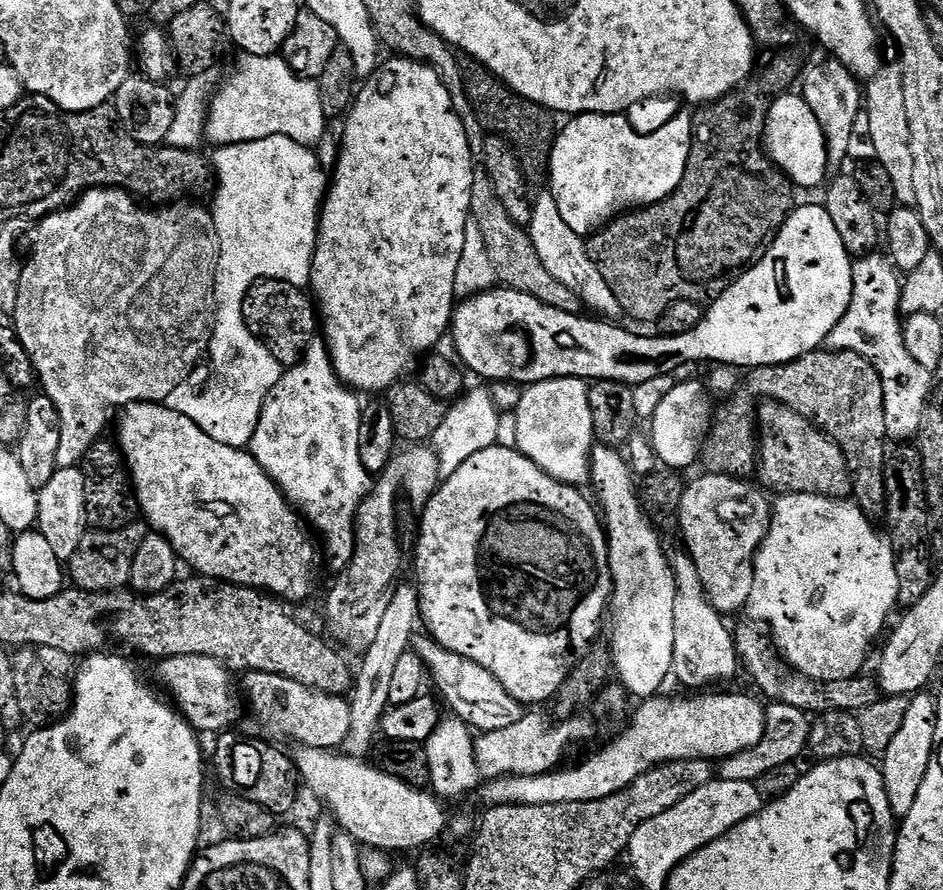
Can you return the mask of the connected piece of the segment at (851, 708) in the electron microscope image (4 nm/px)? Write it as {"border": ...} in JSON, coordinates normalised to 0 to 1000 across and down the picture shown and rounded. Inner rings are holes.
{"border":[[[805,700],[785,701],[778,706],[778,718],[780,720],[780,735],[785,739],[788,754],[793,754],[793,760],[811,778],[815,783],[815,788],[832,791],[834,793],[842,793],[846,798],[858,802],[869,802],[871,800],[901,800],[911,802],[916,796],[934,787],[935,774],[928,763],[925,764],[919,757],[903,760],[900,764],[885,764],[884,766],[874,766],[864,764],[858,760],[850,758],[844,752],[837,748],[835,742],[823,731],[822,724],[812,713],[811,707]]]}

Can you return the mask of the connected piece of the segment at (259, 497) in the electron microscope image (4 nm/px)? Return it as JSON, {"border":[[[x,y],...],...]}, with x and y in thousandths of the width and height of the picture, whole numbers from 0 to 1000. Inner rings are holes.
{"border":[[[174,452],[137,454],[128,467],[131,469],[127,472],[125,502],[131,510],[138,539],[146,557],[148,553],[152,583],[158,590],[161,588],[160,592],[179,607],[188,626],[196,635],[199,633],[205,644],[221,647],[224,652],[236,652],[240,656],[275,661],[301,676],[322,674],[330,667],[335,656],[332,599],[322,598],[323,590],[315,572],[303,564],[301,554],[262,507],[227,497],[223,488],[206,479],[201,470],[180,461]],[[245,521],[259,526],[259,535],[249,535]]]}

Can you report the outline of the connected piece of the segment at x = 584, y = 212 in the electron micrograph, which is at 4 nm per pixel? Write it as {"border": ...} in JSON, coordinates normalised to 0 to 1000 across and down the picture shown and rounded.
{"border":[[[633,126],[608,130],[601,136],[603,139],[599,144],[593,145],[585,162],[585,174],[579,185],[580,192],[585,192],[583,215],[591,225],[596,249],[612,265],[622,267],[635,261],[642,252],[649,251],[655,243],[700,228],[725,202],[736,161],[735,131],[717,130],[688,153],[682,153],[677,145],[670,144],[666,133],[662,128],[635,130]]]}

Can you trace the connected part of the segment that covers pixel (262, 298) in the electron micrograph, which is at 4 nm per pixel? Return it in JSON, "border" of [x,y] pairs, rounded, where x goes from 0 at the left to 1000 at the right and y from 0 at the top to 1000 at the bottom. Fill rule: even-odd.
{"border":[[[304,313],[270,316],[267,324],[260,327],[258,336],[261,366],[302,415],[312,412],[322,403],[328,387],[337,373],[337,351],[328,329],[305,318]]]}

